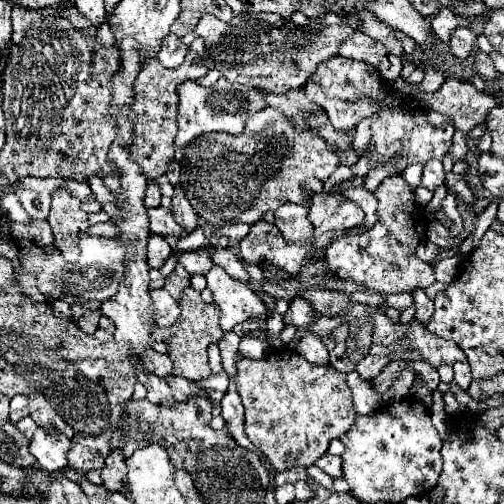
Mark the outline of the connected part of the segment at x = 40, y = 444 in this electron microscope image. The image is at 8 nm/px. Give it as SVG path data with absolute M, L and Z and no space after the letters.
M43 428L35 430L35 436L31 440L31 454L37 458L37 464L49 472L61 470L67 466L67 452L73 442L61 434L45 434Z

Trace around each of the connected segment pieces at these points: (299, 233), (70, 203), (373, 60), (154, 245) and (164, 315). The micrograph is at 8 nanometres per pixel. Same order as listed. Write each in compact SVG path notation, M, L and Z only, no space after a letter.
M287 202L279 206L275 212L275 226L287 244L293 242L311 242L313 240L313 224L309 222L309 208L301 204Z
M59 188L53 192L47 222L53 228L55 246L69 263L76 262L81 254L78 245L79 235L81 232L87 232L89 228L87 218L87 212L81 210L81 202L73 198L67 190Z
M355 32L351 38L347 38L341 44L339 54L345 58L355 58L355 60L363 60L367 64L377 66L379 64L379 56L377 56L377 40L373 40L371 36L363 34L363 32Z
M151 234L149 242L147 242L147 262L151 268L159 268L171 254L171 246L165 240L165 236L159 234Z
M165 288L151 290L149 294L151 294L153 304L155 304L155 310L157 310L157 324L163 328L173 326L173 322L177 322L179 314L181 314L179 302Z

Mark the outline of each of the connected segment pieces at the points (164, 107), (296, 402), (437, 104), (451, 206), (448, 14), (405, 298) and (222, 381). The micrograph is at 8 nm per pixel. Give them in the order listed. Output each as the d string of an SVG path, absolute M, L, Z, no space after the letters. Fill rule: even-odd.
M189 51L185 62L177 68L161 66L157 56L145 56L143 60L145 62L137 74L135 84L133 84L135 100L129 106L129 110L131 110L129 120L133 122L133 140L129 146L129 156L131 156L131 160L135 160L141 166L145 178L153 180L167 172L167 166L175 152L173 140L177 134L177 106L179 106L177 86L183 84L185 80L195 80L199 76L205 76L207 66L203 64L205 61L194 51ZM193 62L199 63L193 64Z
M289 348L273 350L261 360L241 358L237 362L237 392L245 406L247 438L263 452L269 466L277 472L291 470L295 466L311 466L325 454L333 438L339 438L351 428L357 416L345 374L333 370L329 364L311 364L301 354Z
M455 78L445 80L441 90L435 94L417 92L413 96L419 104L443 112L445 116L451 116L455 128L469 132L477 124L483 124L487 120L487 114L491 108L497 106L497 100L485 92L477 92L473 84L459 82Z
M447 196L445 200L443 200L443 210L445 210L445 214L455 222L455 228L451 230L451 234L459 234L461 230L463 230L463 218L461 218L461 214L459 214L459 210L457 210L457 204L455 204L455 196Z
M441 8L431 20L431 28L439 40L449 44L451 32L457 28L457 16L451 12L451 8Z
M399 292L399 294L389 294L387 296L387 304L393 306L395 310L407 310L413 304L413 296L407 292Z
M219 372L219 374L213 374L211 378L197 381L196 384L199 386L199 389L221 390L221 392L225 392L225 390L227 390L227 384L229 384L229 380L227 380L227 374L225 374L225 372Z

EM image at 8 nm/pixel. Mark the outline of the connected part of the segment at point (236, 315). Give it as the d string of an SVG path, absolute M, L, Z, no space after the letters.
M213 264L205 274L207 288L213 292L215 304L221 308L221 330L229 332L247 318L267 318L269 310L249 284L231 278L221 266Z

